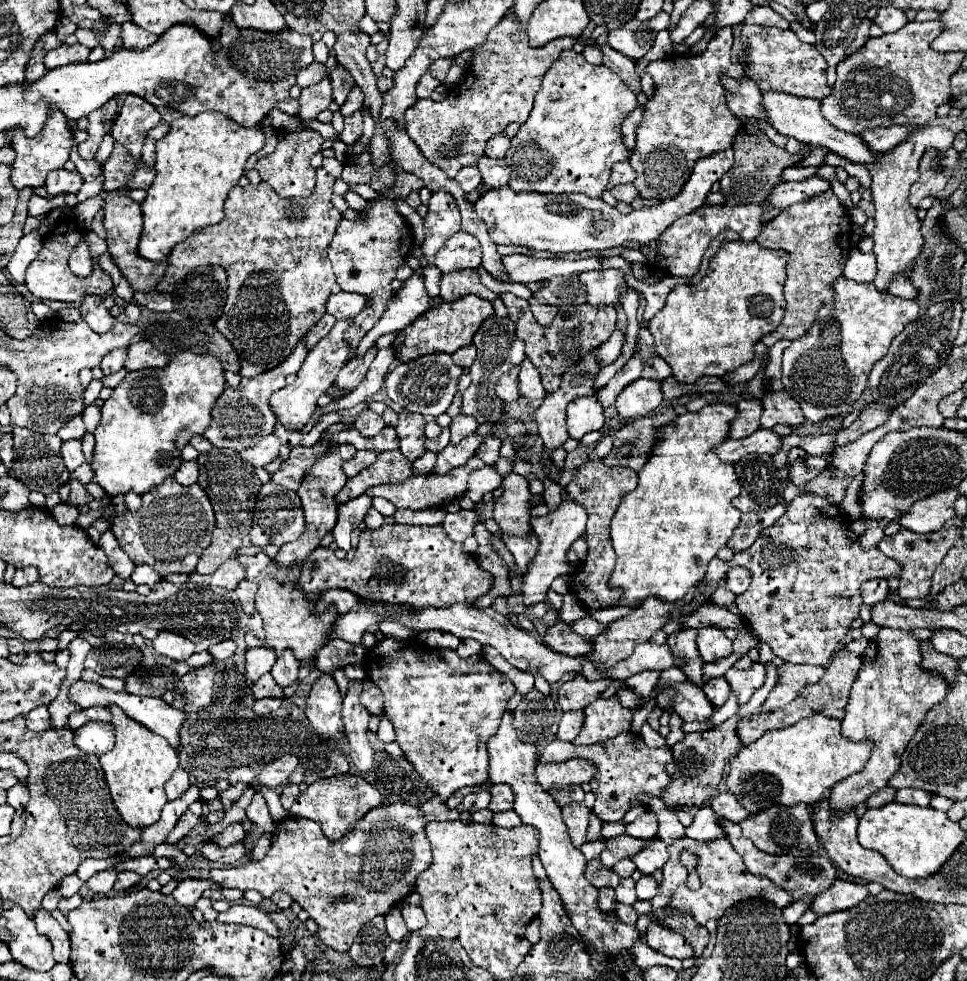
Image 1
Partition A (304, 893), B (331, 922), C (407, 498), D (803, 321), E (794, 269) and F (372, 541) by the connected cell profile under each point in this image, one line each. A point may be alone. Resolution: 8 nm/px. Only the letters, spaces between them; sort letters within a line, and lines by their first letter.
A B
C
D E
F

